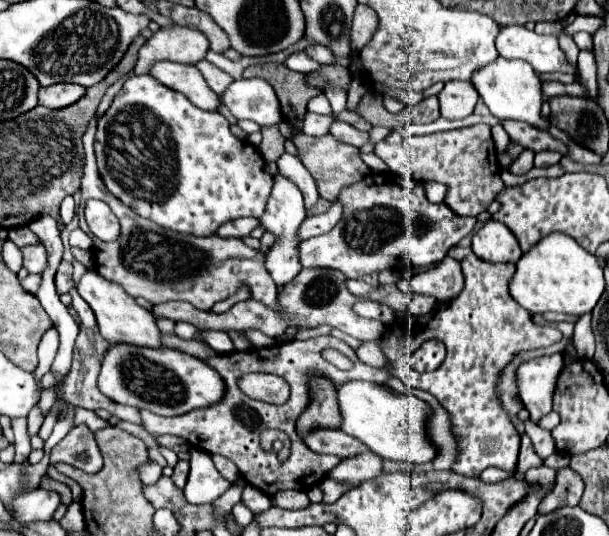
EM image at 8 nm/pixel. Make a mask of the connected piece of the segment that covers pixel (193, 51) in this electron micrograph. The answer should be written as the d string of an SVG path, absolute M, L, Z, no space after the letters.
M165 26L155 32L139 50L135 74L149 74L151 64L159 60L171 60L179 64L197 64L205 58L209 42L205 34L185 26Z

